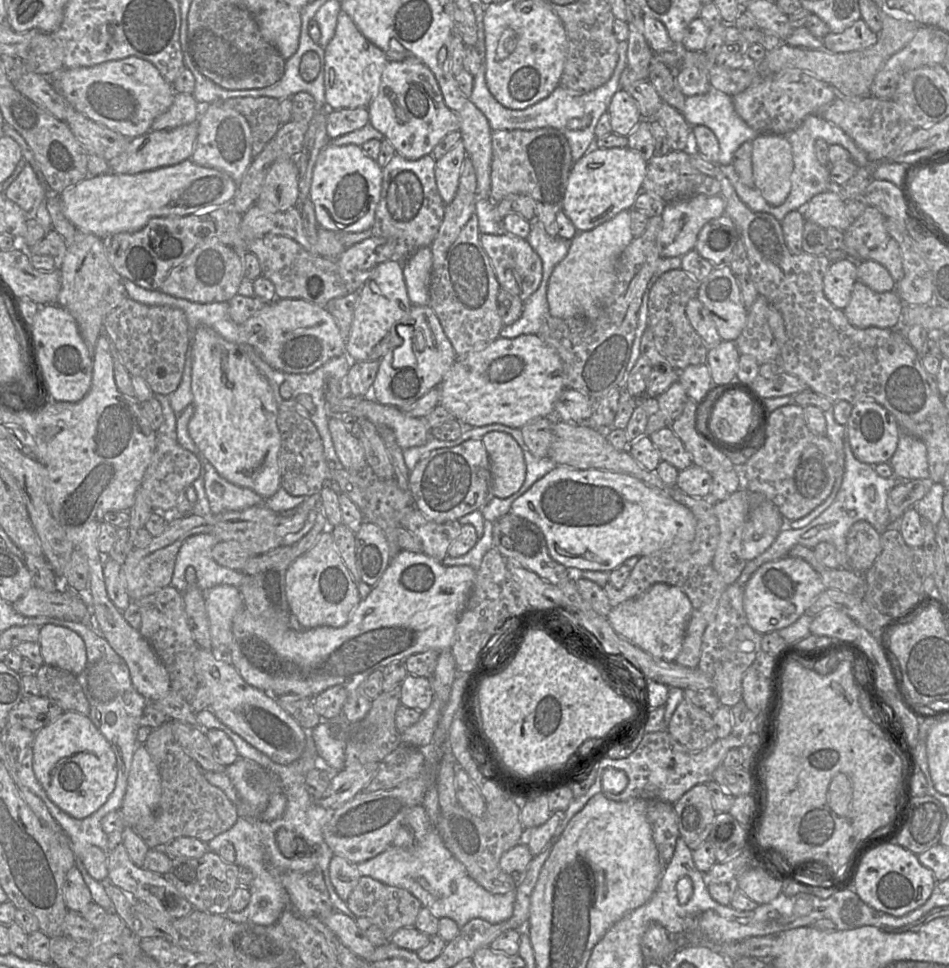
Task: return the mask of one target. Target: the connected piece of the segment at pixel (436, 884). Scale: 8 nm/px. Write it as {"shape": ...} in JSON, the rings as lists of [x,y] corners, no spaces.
{"shape":[[[435,777],[435,783],[433,783],[429,788],[428,790],[426,791],[424,797],[423,797],[423,800],[422,800],[422,803],[421,805],[424,807],[428,817],[429,817],[429,820],[431,821],[432,823],[432,827],[430,829],[430,831],[427,833],[427,835],[423,838],[423,840],[421,840],[420,842],[418,843],[415,843],[413,844],[413,846],[411,848],[408,848],[408,849],[404,849],[404,848],[400,848],[400,847],[396,847],[396,846],[393,846],[393,845],[390,845],[384,852],[380,853],[379,855],[369,859],[369,860],[366,860],[364,862],[360,862],[358,864],[356,864],[357,866],[357,869],[358,871],[360,872],[360,874],[362,876],[368,876],[370,878],[373,878],[383,884],[386,884],[388,886],[392,886],[392,887],[398,887],[398,888],[402,888],[402,889],[405,889],[407,891],[409,891],[412,895],[414,895],[422,904],[422,907],[424,908],[427,908],[431,914],[437,918],[449,918],[449,919],[452,919],[454,920],[455,922],[457,922],[457,924],[462,927],[464,926],[466,923],[468,923],[470,920],[472,919],[476,919],[476,918],[479,918],[479,919],[483,919],[483,920],[486,920],[490,923],[500,923],[500,922],[503,922],[507,919],[509,919],[512,914],[513,914],[513,910],[514,910],[514,903],[515,903],[515,899],[516,899],[516,894],[515,894],[515,891],[510,891],[508,893],[505,893],[505,894],[493,894],[493,893],[490,893],[489,891],[487,891],[485,888],[483,888],[481,885],[479,885],[474,879],[472,879],[465,867],[463,866],[462,863],[460,863],[453,855],[452,853],[446,848],[446,846],[444,845],[440,835],[438,834],[437,830],[436,830],[436,823],[437,823],[437,820],[438,820],[438,817],[440,815],[440,807],[439,807],[439,802],[438,802],[438,790],[437,790],[437,785],[436,785],[436,777]]]}

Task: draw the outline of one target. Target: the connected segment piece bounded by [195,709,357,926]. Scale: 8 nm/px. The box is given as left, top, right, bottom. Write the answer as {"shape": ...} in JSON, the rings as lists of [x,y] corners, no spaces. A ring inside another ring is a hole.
{"shape":[[[210,709],[196,712],[195,717],[196,724],[202,729],[219,729],[225,732],[234,742],[240,758],[252,760],[261,767],[271,769],[281,778],[282,791],[273,793],[271,798],[269,798],[267,809],[261,813],[262,819],[240,816],[231,829],[207,842],[210,850],[217,854],[220,854],[219,850],[223,846],[232,844],[235,850],[235,859],[231,863],[239,867],[248,868],[253,874],[253,880],[250,886],[247,887],[251,894],[249,904],[241,911],[228,911],[224,916],[237,923],[272,925],[278,922],[280,913],[286,908],[286,890],[283,886],[284,874],[289,871],[301,873],[318,871],[323,875],[333,909],[353,919],[357,918],[348,908],[346,902],[337,895],[329,879],[328,868],[334,853],[325,843],[322,829],[328,820],[331,809],[314,803],[304,783],[308,771],[318,768],[320,770],[331,770],[326,762],[323,762],[318,757],[315,742],[309,731],[306,730],[306,746],[302,756],[291,764],[283,765],[275,763],[238,734],[234,733]],[[296,838],[304,839],[310,845],[308,855],[294,855],[292,852],[292,841],[295,841]]]}

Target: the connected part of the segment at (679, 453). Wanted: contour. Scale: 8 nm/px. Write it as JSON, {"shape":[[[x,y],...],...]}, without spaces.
{"shape":[[[671,428],[660,429],[648,437],[659,450],[662,461],[671,464],[679,471],[693,465],[690,453]]]}

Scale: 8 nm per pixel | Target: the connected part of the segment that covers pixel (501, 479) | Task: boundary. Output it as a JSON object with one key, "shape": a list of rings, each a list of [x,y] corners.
{"shape":[[[492,431],[482,437],[491,467],[491,494],[508,498],[522,486],[526,477],[524,451],[509,434]]]}

